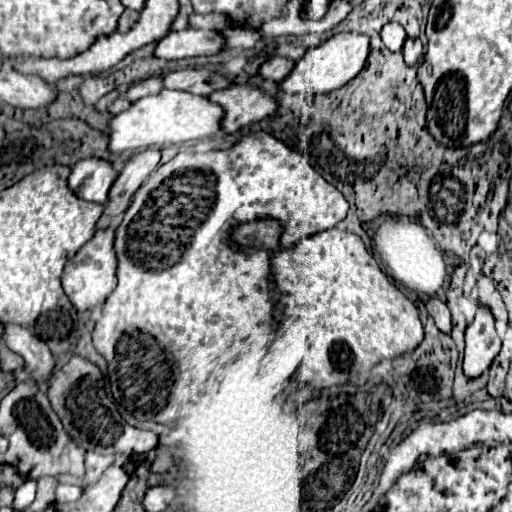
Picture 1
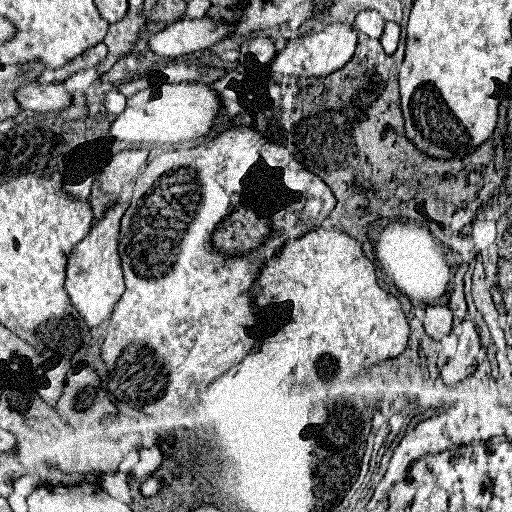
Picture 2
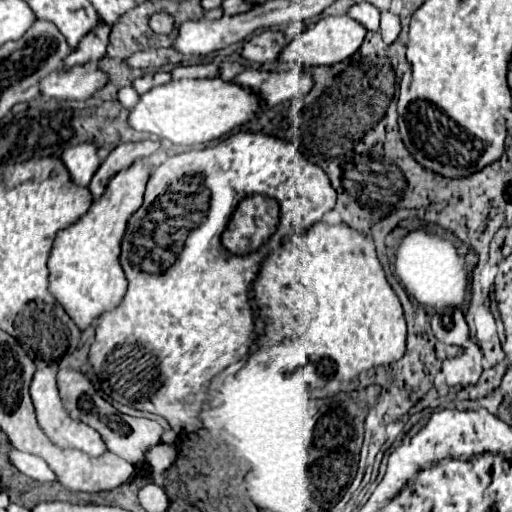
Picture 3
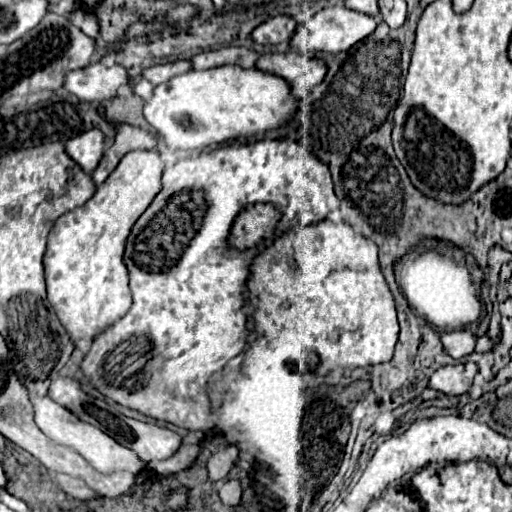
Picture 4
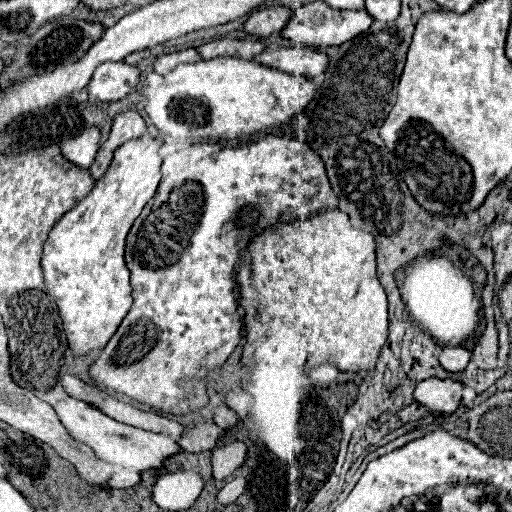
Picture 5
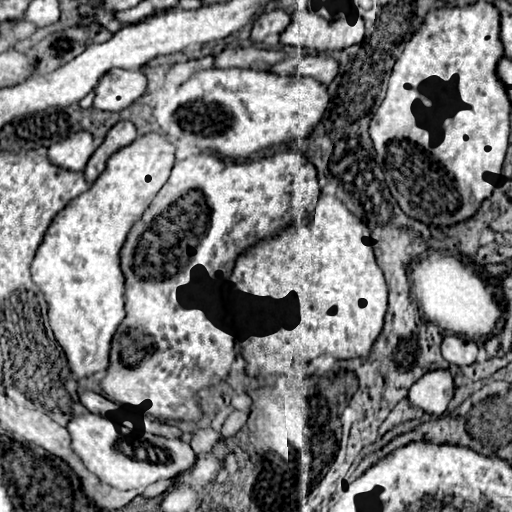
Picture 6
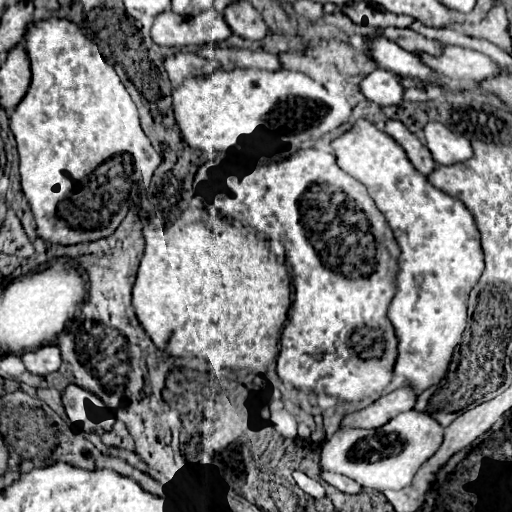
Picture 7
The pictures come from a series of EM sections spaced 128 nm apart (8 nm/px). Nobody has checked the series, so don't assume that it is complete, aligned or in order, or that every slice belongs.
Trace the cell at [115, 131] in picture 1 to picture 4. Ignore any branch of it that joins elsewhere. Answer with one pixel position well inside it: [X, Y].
[196, 110]

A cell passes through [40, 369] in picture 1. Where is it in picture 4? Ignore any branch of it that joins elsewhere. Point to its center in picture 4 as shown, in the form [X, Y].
[102, 452]

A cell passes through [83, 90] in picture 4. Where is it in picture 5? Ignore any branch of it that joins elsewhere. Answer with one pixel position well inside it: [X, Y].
[109, 82]

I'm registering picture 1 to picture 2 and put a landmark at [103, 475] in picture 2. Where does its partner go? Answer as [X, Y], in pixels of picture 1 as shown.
[92, 495]

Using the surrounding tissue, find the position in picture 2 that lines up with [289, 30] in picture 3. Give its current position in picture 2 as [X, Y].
[283, 30]

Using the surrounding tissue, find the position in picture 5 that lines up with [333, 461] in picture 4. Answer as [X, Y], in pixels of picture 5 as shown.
[330, 470]

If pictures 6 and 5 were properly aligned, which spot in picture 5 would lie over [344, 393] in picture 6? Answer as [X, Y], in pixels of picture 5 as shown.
[336, 402]

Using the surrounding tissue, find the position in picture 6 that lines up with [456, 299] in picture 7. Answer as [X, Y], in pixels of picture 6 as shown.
[54, 299]

